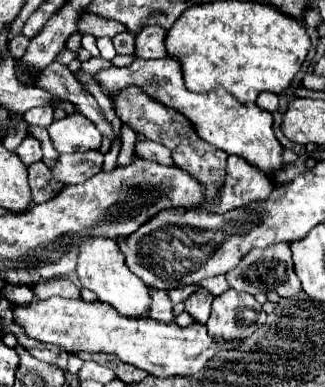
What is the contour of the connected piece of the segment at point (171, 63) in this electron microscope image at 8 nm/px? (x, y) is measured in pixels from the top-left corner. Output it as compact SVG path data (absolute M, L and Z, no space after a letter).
M163 57L163 59L135 59L127 67L109 67L101 69L95 75L95 81L99 87L109 95L115 97L119 95L125 87L137 85L145 95L151 95L151 99L163 103L165 107L171 107L185 115L195 133L205 139L207 143L223 149L229 155L239 155L247 159L247 163L259 167L263 173L271 173L279 169L281 163L281 153L283 147L275 139L273 133L273 117L269 111L257 107L257 105L241 105L237 103L231 95L227 95L223 89L217 91L207 91L207 93L191 93L187 91L181 75L181 67L175 59Z

